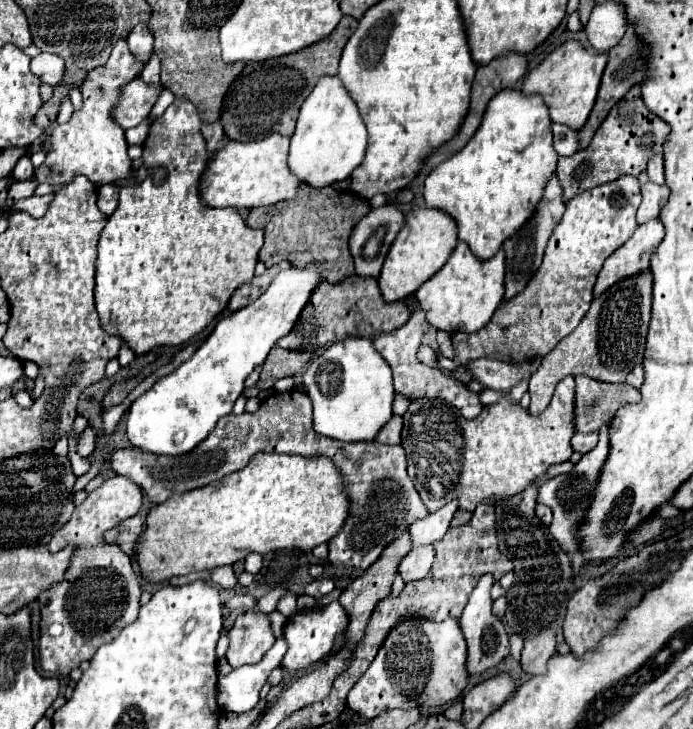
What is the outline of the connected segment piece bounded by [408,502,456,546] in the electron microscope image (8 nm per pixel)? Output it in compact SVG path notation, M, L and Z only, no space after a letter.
M450 502L442 510L428 514L422 522L414 522L414 526L410 526L408 530L412 536L412 546L428 546L442 540L450 526L450 520L454 518L454 512L456 502Z

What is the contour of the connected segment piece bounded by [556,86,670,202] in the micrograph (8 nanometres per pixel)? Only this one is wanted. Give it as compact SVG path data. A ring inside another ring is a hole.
M638 86L630 88L626 96L610 110L606 120L596 130L590 146L586 150L578 150L570 158L560 158L556 176L562 186L562 200L568 202L576 194L596 188L606 182L614 182L620 176L638 176L646 170L648 160L654 154L664 152L664 142L670 134L670 126L654 116L640 98Z

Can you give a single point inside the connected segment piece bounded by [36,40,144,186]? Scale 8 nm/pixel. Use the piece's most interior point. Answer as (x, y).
(92, 145)

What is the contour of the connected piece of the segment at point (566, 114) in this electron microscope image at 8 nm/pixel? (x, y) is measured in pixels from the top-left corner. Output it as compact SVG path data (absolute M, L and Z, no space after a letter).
M568 40L556 48L536 70L532 70L522 84L522 94L542 96L544 104L550 110L550 120L566 124L572 130L580 130L590 116L590 110L596 102L600 78L606 66L606 54L590 54L582 48L580 42Z

